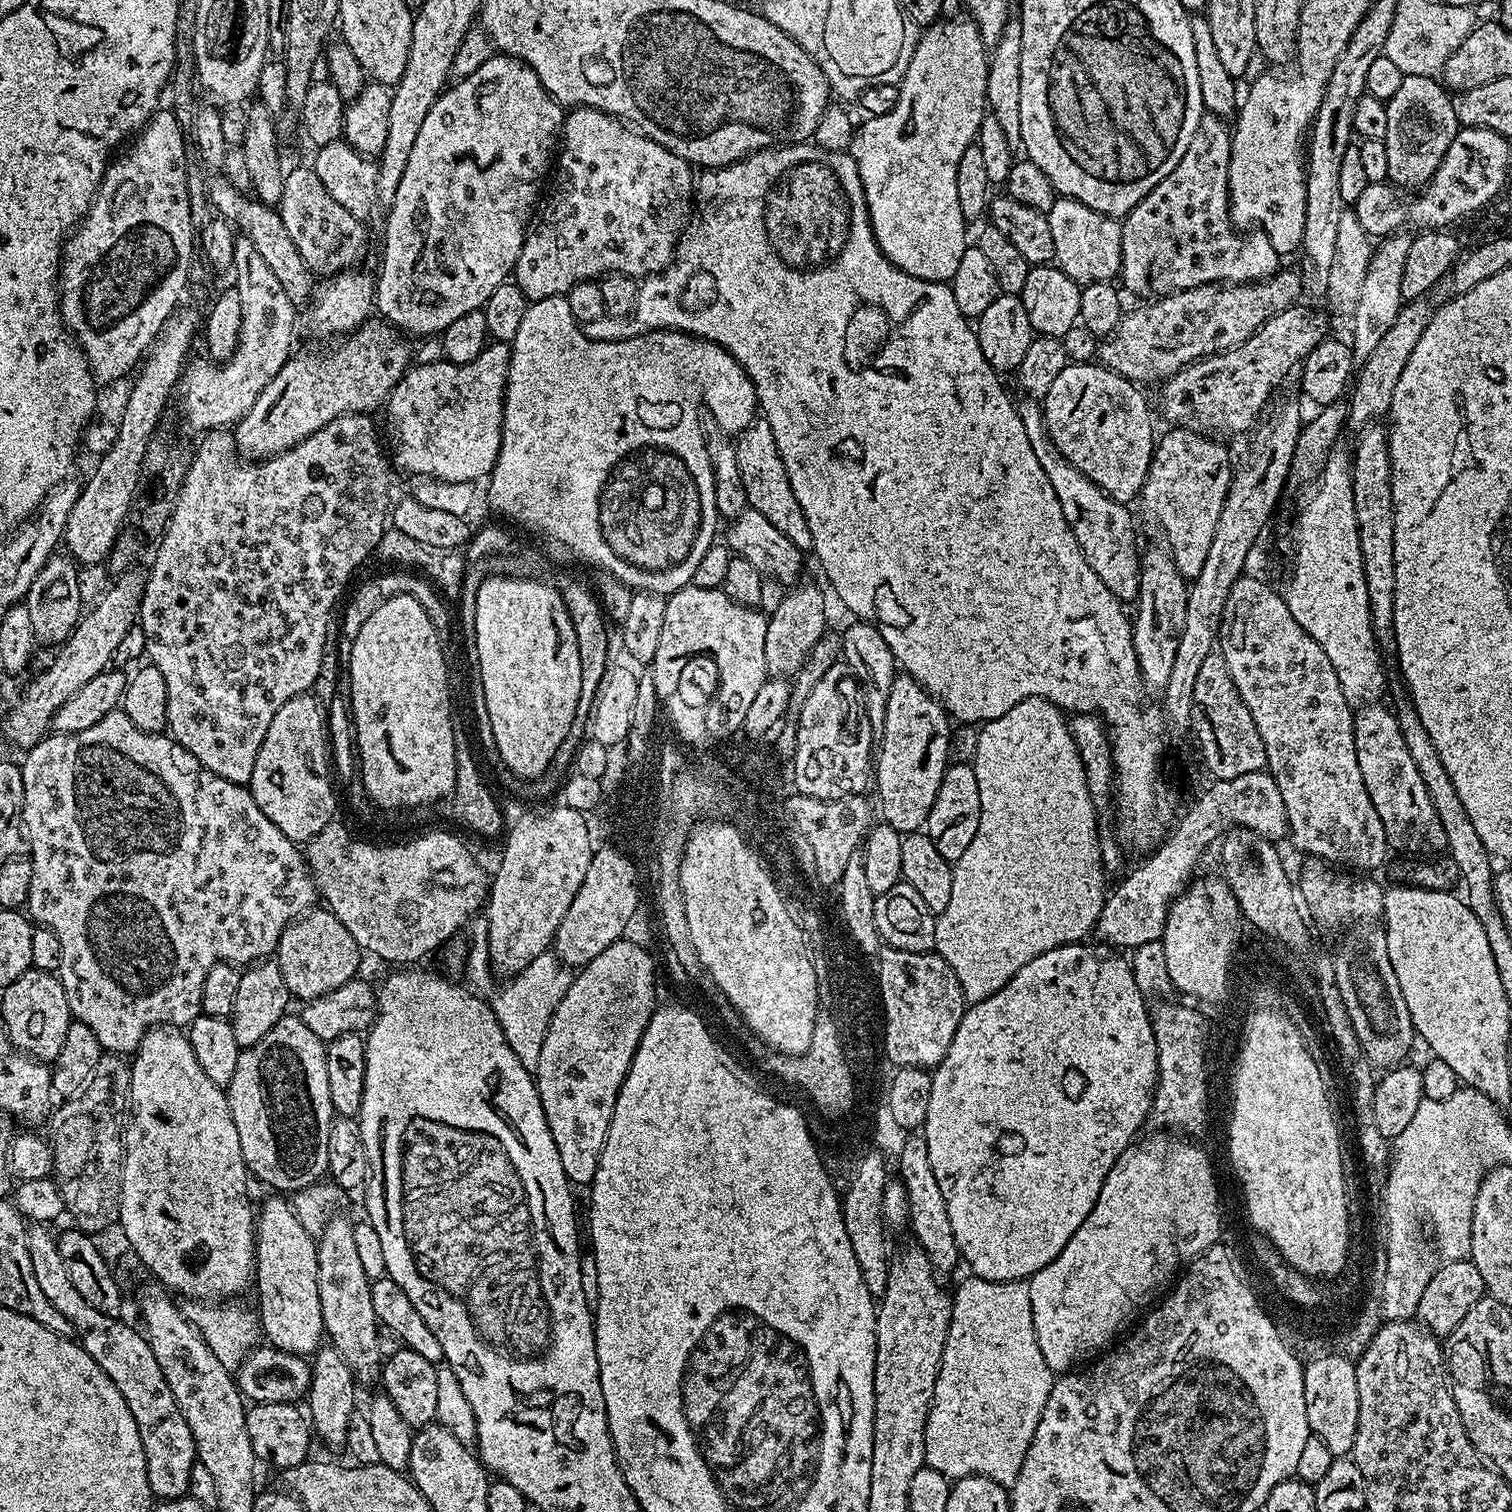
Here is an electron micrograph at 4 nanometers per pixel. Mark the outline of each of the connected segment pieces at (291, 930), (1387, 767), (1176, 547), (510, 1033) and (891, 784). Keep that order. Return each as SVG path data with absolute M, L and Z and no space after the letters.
M309 910L298 920L293 920L282 934L274 953L274 963L280 967L289 993L300 1002L318 998L338 990L346 982L357 979L362 958L361 948L350 930L338 922L333 912Z
M1368 702L1355 709L1354 750L1358 754L1358 770L1362 770L1362 782L1366 782L1366 794L1370 794L1374 810L1378 810L1378 818L1382 818L1389 849L1393 853L1405 852L1408 858L1428 858L1443 853L1448 847L1446 830L1442 830L1434 802L1430 802L1430 794L1426 794L1422 774L1418 774L1410 750L1406 750L1395 711L1376 703Z
M1172 426L1167 430L1169 432L1161 440L1159 437L1155 441L1148 477L1144 480L1142 501L1144 500L1145 510L1156 519L1157 526L1169 540L1167 543L1180 573L1185 578L1195 578L1210 554L1210 542L1214 542L1214 530L1218 530L1218 518L1222 518L1222 506L1226 502L1226 494L1232 481L1234 463L1228 457L1227 450L1220 445L1223 443L1219 439L1191 432L1188 428Z
M547 951L511 977L505 988L497 990L496 997L491 997L492 1013L502 1026L502 1034L506 1034L510 1050L514 1050L518 1062L522 1062L528 1072L536 1071L538 1054L542 1054L542 1042L546 1042L554 1010L558 1010L558 1002L562 1002L566 990L572 985L572 977L573 973L551 951Z
M897 675L892 684L892 693L886 706L884 731L879 733L880 752L874 756L874 788L878 812L882 815L883 823L888 824L895 832L907 834L919 832L927 825L928 815L934 806L934 798L938 798L938 786L942 786L944 772L948 769L948 724L950 717L944 707L934 699L927 690L918 683L913 676Z

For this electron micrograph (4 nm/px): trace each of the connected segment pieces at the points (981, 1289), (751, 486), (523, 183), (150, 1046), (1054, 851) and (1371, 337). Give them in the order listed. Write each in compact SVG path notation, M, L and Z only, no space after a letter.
M969 1275L952 1296L950 1330L946 1334L938 1378L934 1382L932 1404L926 1422L925 1465L938 1470L952 1482L963 1476L985 1476L1011 1486L1022 1470L1022 1458L1030 1450L1038 1418L1046 1406L1054 1374L1038 1350L1034 1334L1034 1314L1030 1310L1030 1290L1022 1280L984 1280Z
M763 418L753 420L751 426L735 437L734 443L742 486L746 486L748 495L748 507L758 510L758 514L764 515L773 526L778 526L794 546L802 550L811 549L810 526L806 522L806 514L802 514L802 506L798 506L798 498L794 498L794 490L790 488L790 478L780 457L778 442L774 442L770 422Z
M503 54L489 55L488 60L483 62L474 74L457 79L441 92L434 106L430 106L430 114L426 114L421 128L418 129L418 138L410 149L406 171L402 173L402 182L398 182L398 190L390 205L392 213L384 224L384 257L380 260L380 277L375 277L374 280L374 308L393 328L413 337L420 336L419 338L442 334L451 324L462 320L466 314L483 309L486 298L490 298L490 294L494 294L494 290L498 290L498 286L515 273L518 254L522 254L526 225L533 219L541 203L540 187L543 186L544 179L546 184L550 176L550 165L553 163L554 153L562 136L565 115L565 109L545 90L538 74L534 74L534 70L530 70L528 64Z
M157 1026L147 1032L131 1065L130 1119L122 1136L124 1169L118 1228L124 1231L137 1258L169 1293L189 1296L195 1302L224 1302L239 1297L236 1295L247 1284L249 1287L254 1276L256 1229L254 1204L252 1208L248 1201L250 1173L244 1165L238 1126L234 1126L225 1089L206 1078L187 1035L171 1026Z
M1031 696L1018 702L1018 706L1014 706L1014 710L1006 710L1006 714L1002 714L1002 718L987 721L979 732L980 737L976 740L976 760L974 759L978 790L980 791L978 834L974 834L974 842L970 842L970 846L966 846L966 854L962 854L962 858L958 858L952 864L954 886L950 889L950 906L946 906L946 910L939 912L936 917L936 946L934 949L936 955L948 963L950 970L954 970L968 1004L977 1004L980 1000L990 998L990 994L1002 990L1002 986L1006 986L1006 982L1010 982L1010 978L1014 978L1014 974L1018 974L1018 970L1022 970L1022 966L1026 966L1026 962L1046 954L1046 950L1054 950L1064 944L1083 941L1087 937L1084 935L1087 932L1089 935L1095 929L1096 919L1100 917L1100 911L1104 909L1106 899L1106 887L1104 888L1106 869L1103 860L1100 859L1102 836L1101 833L1096 833L1098 805L1092 799L1088 789L1088 775L1084 773L1084 763L1076 749L1065 713L1044 697Z
M1393 234L1383 237L1373 247L1370 266L1366 270L1366 279L1362 282L1362 294L1358 294L1356 307L1350 313L1352 319L1352 363L1359 366L1370 358L1374 346L1382 342L1382 338L1394 326L1394 318L1398 318L1401 308L1406 301L1402 294L1402 274L1406 271L1406 256L1410 254L1412 236L1406 234Z

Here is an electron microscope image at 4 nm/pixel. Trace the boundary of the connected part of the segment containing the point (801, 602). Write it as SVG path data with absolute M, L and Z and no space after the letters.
M797 583L785 591L778 610L768 617L766 626L766 670L772 678L791 678L804 665L810 650L826 631L824 596L812 584Z

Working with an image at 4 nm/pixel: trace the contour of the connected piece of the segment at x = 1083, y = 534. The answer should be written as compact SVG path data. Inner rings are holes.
M1024 398L1016 404L1018 414L1022 418L1022 426L1026 426L1026 438L1030 438L1030 446L1034 446L1034 454L1038 454L1038 462L1042 462L1042 470L1046 470L1046 478L1050 478L1050 486L1054 486L1054 494L1058 494L1058 502L1062 505L1062 514L1066 514L1066 522L1078 538L1078 546L1090 562L1090 570L1102 578L1106 590L1117 596L1122 602L1132 602L1140 595L1140 562L1141 549L1136 549L1136 532L1132 529L1132 516L1129 509L1114 498L1110 498L1090 478L1086 478L1062 454L1052 447L1052 439L1044 425L1044 410L1037 401Z

